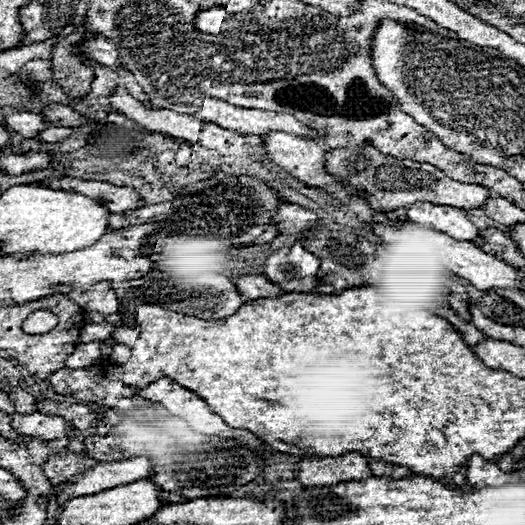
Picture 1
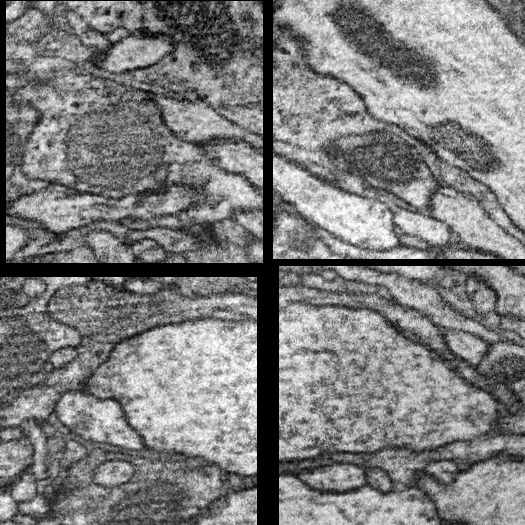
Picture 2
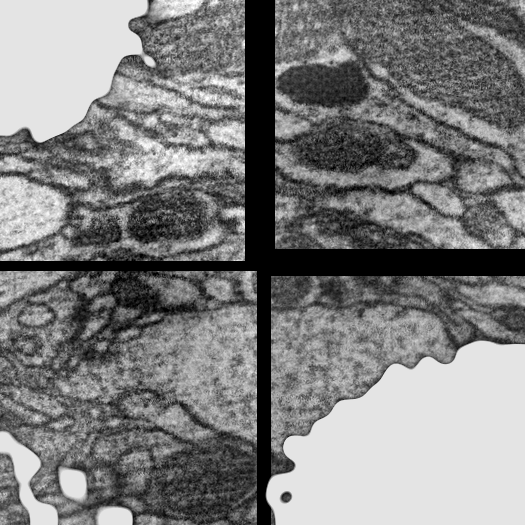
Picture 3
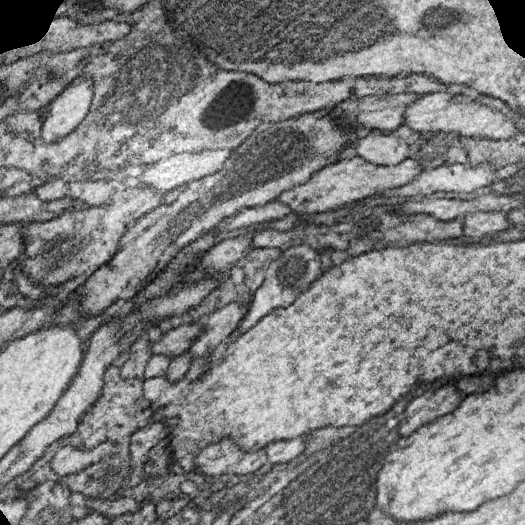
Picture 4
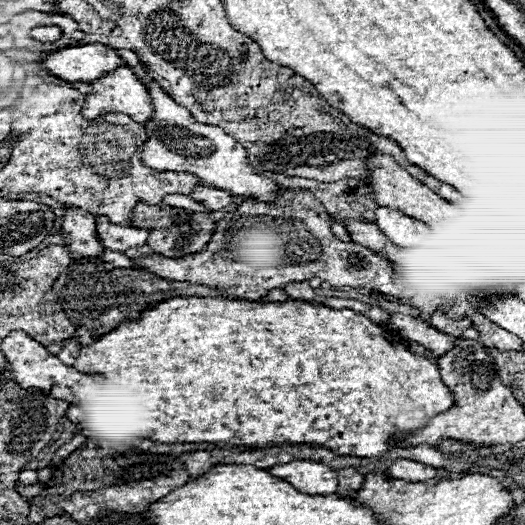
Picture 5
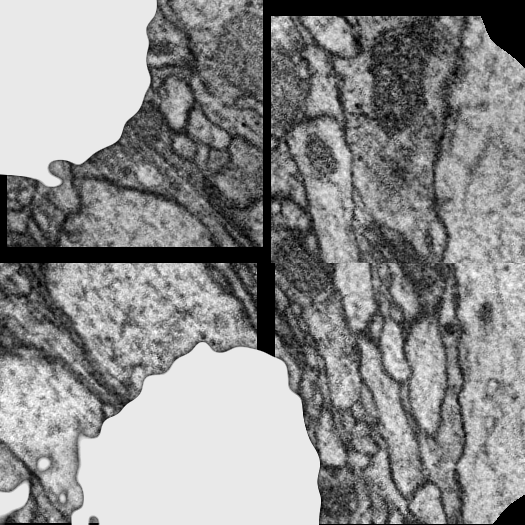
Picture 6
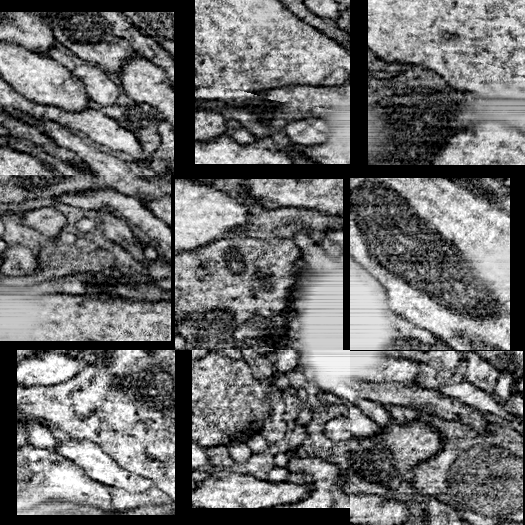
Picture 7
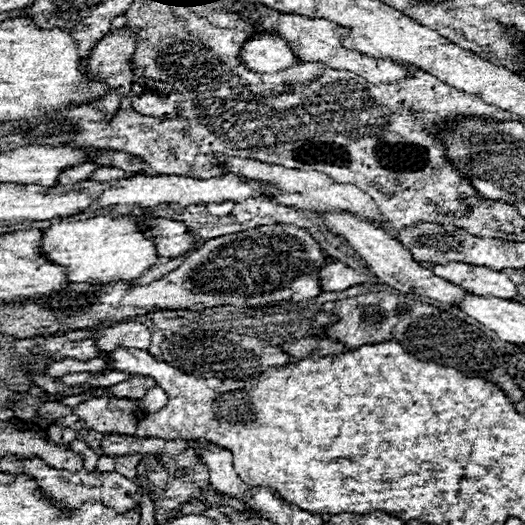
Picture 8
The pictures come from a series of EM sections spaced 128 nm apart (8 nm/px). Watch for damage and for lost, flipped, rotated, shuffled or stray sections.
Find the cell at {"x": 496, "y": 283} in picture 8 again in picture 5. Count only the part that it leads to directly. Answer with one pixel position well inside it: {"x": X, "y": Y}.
{"x": 408, "y": 233}

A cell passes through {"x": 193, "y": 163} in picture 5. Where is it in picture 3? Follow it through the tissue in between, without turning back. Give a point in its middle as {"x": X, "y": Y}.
{"x": 398, "y": 210}

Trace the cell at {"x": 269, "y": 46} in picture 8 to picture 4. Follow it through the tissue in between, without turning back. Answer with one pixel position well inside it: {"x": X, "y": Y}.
{"x": 68, "y": 110}

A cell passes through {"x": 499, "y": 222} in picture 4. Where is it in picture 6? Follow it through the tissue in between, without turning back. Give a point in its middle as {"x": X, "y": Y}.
{"x": 331, "y": 450}

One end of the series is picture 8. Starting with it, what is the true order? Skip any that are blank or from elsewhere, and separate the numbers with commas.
8, 1, 3, 4, 7, 2, 6, 5

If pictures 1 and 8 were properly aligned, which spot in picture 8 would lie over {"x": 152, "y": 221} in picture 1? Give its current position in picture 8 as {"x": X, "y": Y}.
{"x": 186, "y": 259}

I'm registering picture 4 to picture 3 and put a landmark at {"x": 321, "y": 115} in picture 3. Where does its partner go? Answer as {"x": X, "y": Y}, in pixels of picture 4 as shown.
{"x": 244, "y": 133}

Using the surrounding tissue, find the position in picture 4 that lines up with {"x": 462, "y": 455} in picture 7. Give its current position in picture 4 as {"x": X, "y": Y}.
{"x": 28, "y": 249}

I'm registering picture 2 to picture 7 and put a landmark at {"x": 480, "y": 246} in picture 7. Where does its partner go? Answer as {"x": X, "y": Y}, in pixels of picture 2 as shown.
{"x": 460, "y": 46}

